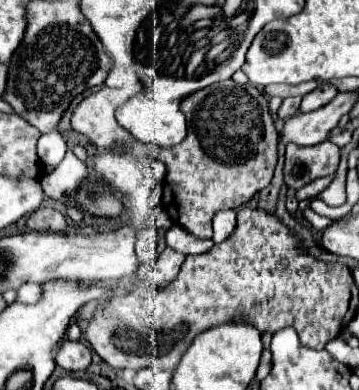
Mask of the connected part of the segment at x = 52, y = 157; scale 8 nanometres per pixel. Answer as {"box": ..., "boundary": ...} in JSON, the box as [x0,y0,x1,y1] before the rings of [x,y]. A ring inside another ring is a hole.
{"box":[38,131,66,165],"boundary":[[[50,131],[38,139],[38,157],[44,165],[58,165],[66,155],[66,141],[58,131]]]}

